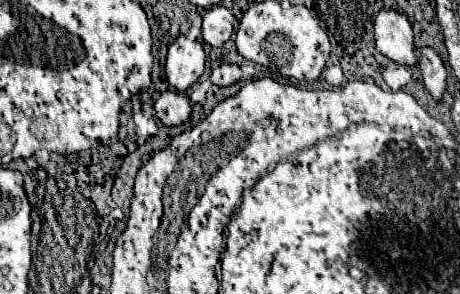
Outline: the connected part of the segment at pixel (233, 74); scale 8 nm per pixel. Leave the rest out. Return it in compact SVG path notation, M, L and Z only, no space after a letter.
M221 63L211 73L211 83L215 85L231 85L241 79L241 67L233 63Z

